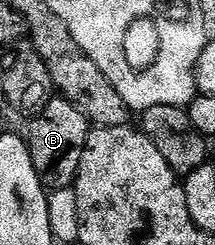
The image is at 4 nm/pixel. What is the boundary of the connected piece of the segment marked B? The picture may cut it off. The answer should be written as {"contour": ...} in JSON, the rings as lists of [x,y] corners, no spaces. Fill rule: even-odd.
{"contour":[[[53,97],[47,106],[29,123],[27,142],[33,164],[38,172],[49,174],[48,182],[57,189],[69,189],[74,186],[77,171],[81,168],[81,153],[89,142],[91,122],[80,108],[64,97]],[[41,115],[41,116],[40,116]],[[46,171],[46,172],[45,172]]]}

